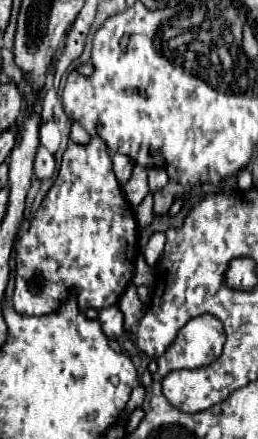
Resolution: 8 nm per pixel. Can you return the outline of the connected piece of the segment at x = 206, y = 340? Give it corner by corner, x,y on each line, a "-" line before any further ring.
200,314
200,318
192,318
180,328
180,334
162,354
164,362
172,362
172,358
180,358
184,368
200,368
208,366
218,358
218,352
224,344
224,328
218,318
212,314

